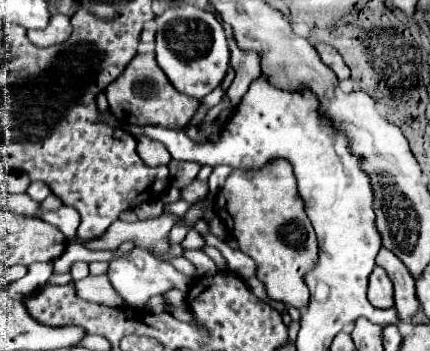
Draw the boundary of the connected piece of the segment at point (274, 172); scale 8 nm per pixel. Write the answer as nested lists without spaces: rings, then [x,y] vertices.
[[[272,159],[260,171],[232,169],[214,203],[216,215],[226,219],[226,227],[238,241],[240,251],[256,261],[258,279],[266,285],[270,299],[302,309],[310,297],[304,273],[314,265],[318,247],[310,219],[304,213],[292,165],[286,159]]]

